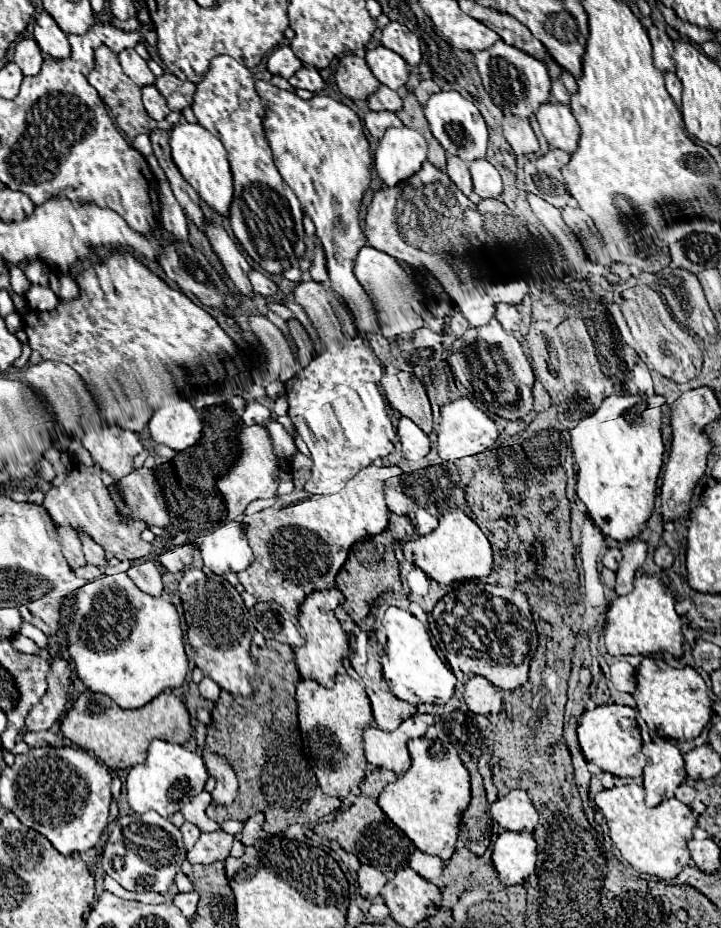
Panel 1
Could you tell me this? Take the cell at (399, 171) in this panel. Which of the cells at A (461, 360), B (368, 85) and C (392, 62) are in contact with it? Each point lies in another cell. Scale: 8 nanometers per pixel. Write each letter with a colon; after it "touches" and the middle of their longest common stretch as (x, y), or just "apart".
A: apart
B: apart
C: apart

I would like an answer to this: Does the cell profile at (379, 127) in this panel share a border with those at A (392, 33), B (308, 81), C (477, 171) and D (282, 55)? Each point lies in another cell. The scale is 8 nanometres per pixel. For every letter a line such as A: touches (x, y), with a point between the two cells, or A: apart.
A: apart
B: apart
C: apart
D: apart

